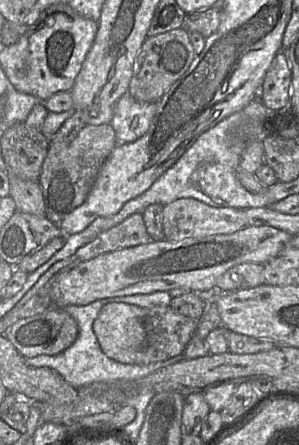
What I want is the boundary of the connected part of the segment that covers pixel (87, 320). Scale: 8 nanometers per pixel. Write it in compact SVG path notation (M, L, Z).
M154 291L147 294L134 294L99 299L87 305L67 305L65 307L58 307L70 314L76 320L79 329L78 337L71 346L61 353L56 355L37 355L36 357L25 358L26 363L32 367L49 367L58 372L69 384L76 388L93 382L107 380L141 380L160 368L185 359L184 354L182 353L165 361L150 364L126 364L115 361L102 351L93 330L93 322L97 318L102 307L108 303L128 303L143 308L152 308L154 306L170 306L173 298L175 297L171 297L169 291Z

